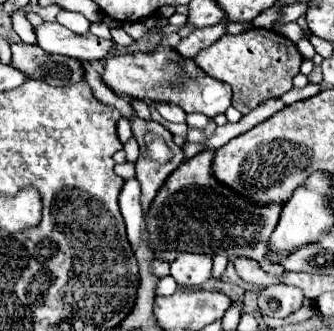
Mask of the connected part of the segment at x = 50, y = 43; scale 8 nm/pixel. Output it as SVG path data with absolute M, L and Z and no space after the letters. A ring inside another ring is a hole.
M43 22L33 30L37 34L37 44L49 54L61 54L91 62L91 60L103 60L105 56L109 56L113 48L111 40L97 38L91 32L87 32L85 36L73 34L59 22Z

